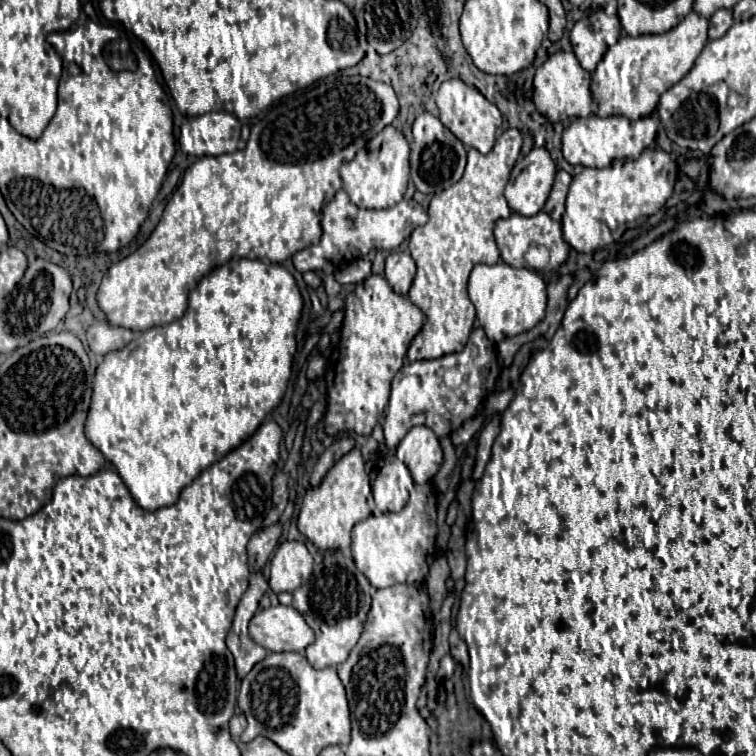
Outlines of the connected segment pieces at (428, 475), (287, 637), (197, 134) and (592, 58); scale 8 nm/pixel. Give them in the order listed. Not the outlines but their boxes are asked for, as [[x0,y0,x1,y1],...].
[[398,427,442,483],[248,605,314,653],[178,111,240,157],[570,9,621,73]]

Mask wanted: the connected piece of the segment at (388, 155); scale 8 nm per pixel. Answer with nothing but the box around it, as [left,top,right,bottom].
[340,125,410,209]

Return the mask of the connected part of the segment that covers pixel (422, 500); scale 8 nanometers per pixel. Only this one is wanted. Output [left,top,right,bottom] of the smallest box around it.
[352,487,436,587]

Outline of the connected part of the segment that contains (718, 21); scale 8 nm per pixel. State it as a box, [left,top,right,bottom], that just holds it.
[708,9,734,39]

